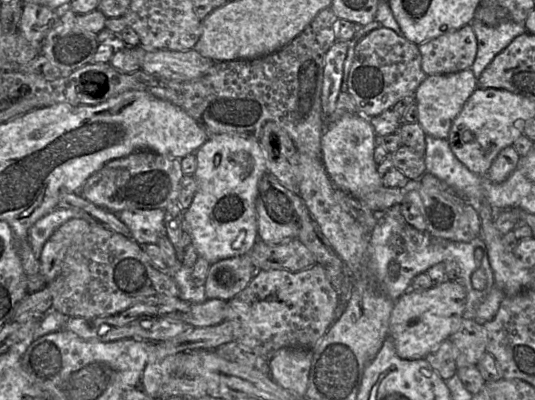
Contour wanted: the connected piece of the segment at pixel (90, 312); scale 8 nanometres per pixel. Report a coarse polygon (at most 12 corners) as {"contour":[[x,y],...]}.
{"contour":[[80,217],[46,241],[50,311],[107,317],[179,298],[141,245]]}

